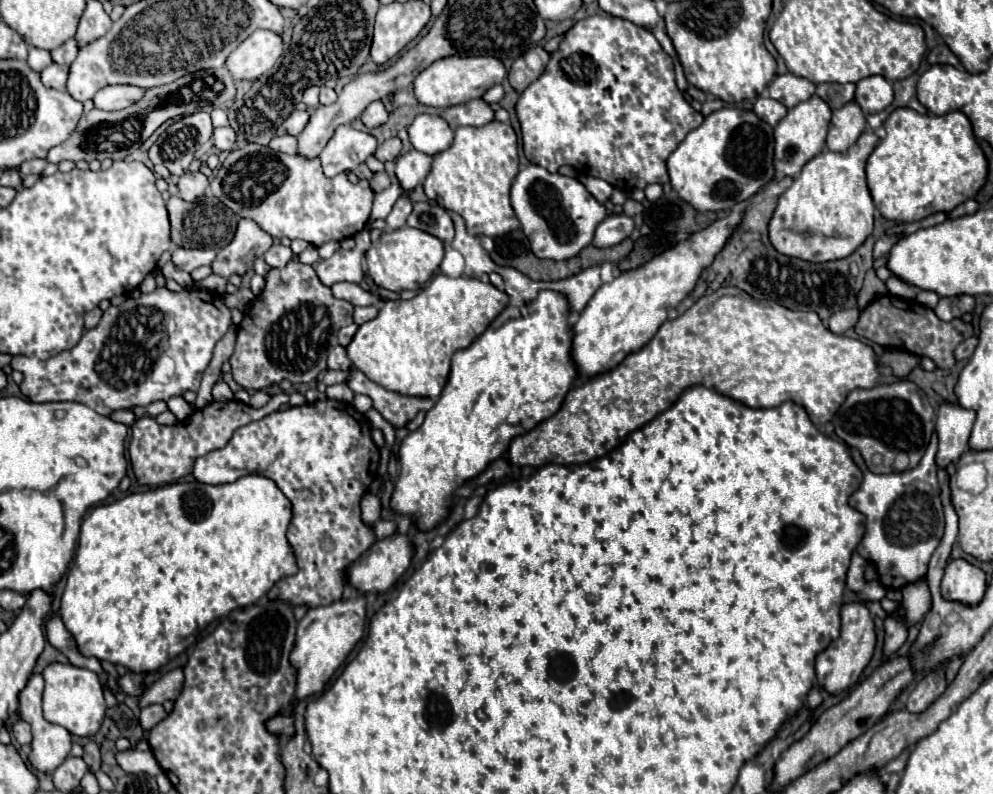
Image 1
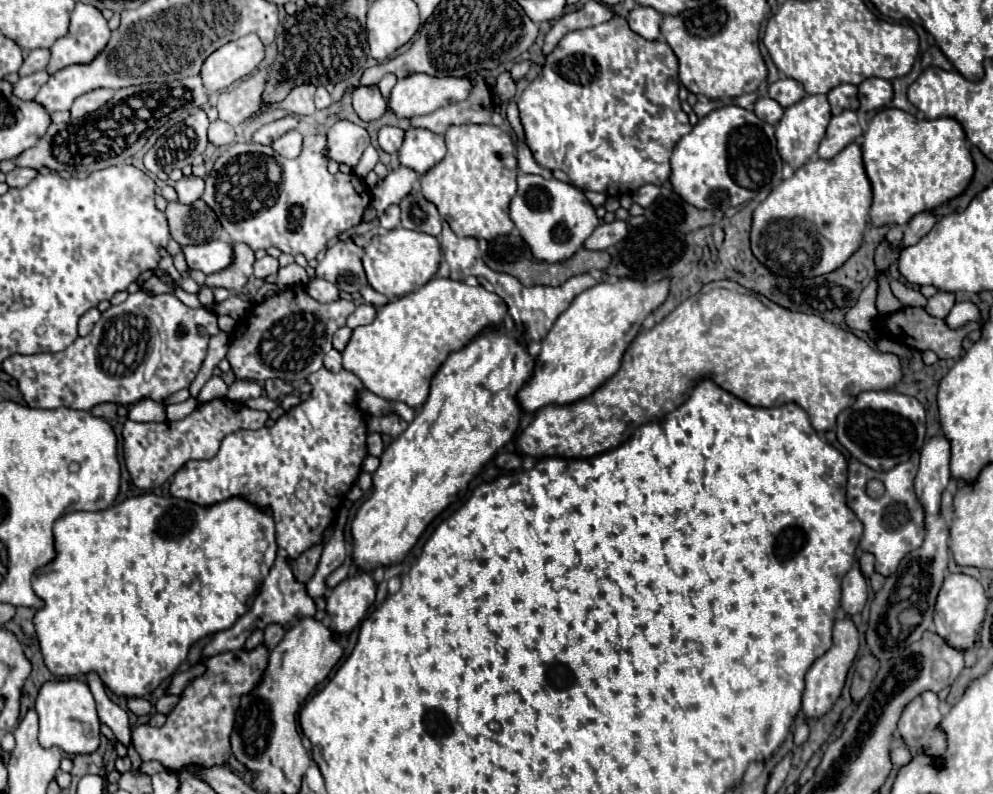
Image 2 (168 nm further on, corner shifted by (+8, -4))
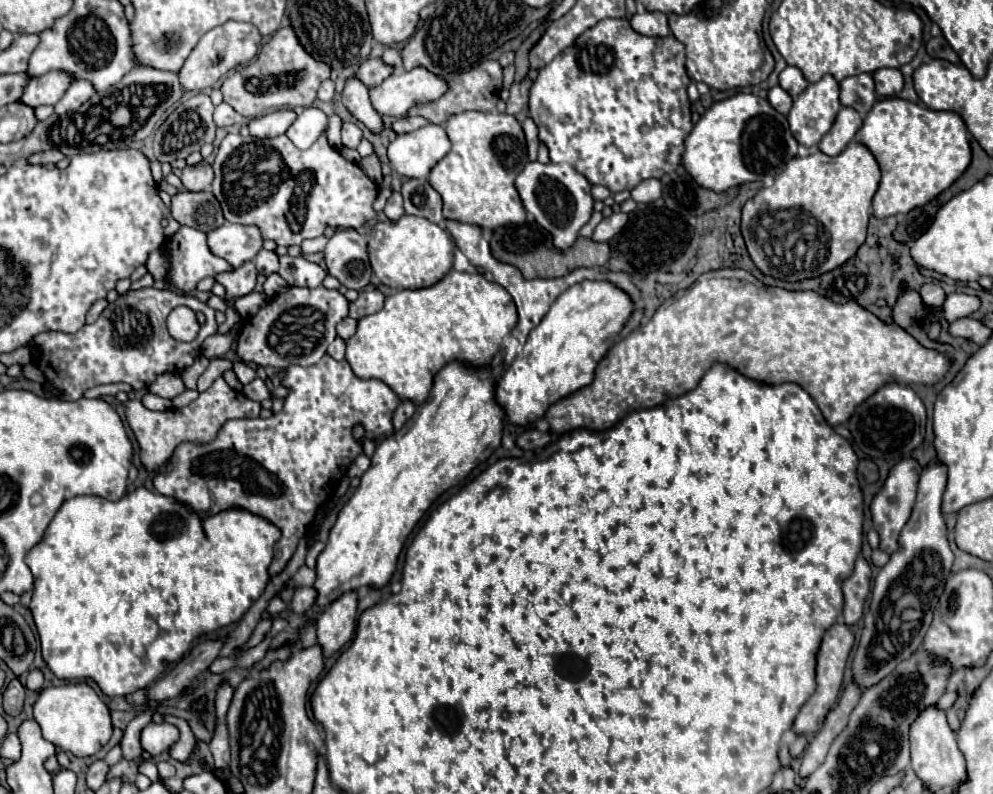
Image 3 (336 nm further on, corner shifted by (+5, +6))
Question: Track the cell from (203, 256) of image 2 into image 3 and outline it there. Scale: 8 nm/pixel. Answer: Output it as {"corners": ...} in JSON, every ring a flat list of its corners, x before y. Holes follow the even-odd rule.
{"corners":[[229,224,211,230,207,234,209,250,227,260,233,268,239,268,243,262,253,260,255,254,263,248,263,238,257,228,243,226,243,224]]}

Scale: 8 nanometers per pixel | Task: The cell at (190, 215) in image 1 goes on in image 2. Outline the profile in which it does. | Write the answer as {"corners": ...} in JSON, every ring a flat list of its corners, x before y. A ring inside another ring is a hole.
{"corners":[[204,200,190,206,170,202,166,208,166,218,170,224,170,234,180,246,204,244,222,236,222,226]]}

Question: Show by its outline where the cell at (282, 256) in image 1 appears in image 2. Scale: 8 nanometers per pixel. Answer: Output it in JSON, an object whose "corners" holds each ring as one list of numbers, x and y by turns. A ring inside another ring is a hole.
{"corners":[[262,256,260,260,256,260,254,264,254,276,256,278,268,278,268,276,274,276,278,272,278,260,272,258,272,256]]}

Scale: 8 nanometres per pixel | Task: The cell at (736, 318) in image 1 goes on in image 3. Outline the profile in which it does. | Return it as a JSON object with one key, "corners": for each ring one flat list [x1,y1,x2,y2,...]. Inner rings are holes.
{"corners":[[721,270,701,274,693,286,675,292,657,308,647,324,639,326,629,336,613,344,605,360,607,362,597,366,595,380,589,386,555,402,547,410,545,420,553,434,581,428,591,432,613,428,631,412,661,406,669,398,677,398,693,390,699,384,703,372,715,362,729,364,745,378,761,384,799,384,815,400,823,418,831,426,847,422,855,406,885,382,935,384,949,368,947,356,923,348,903,328,895,324,883,324,871,312,859,308,859,304,831,304,831,300,815,296,815,292,793,292,783,288,773,292,773,288,751,276,729,278]]}

